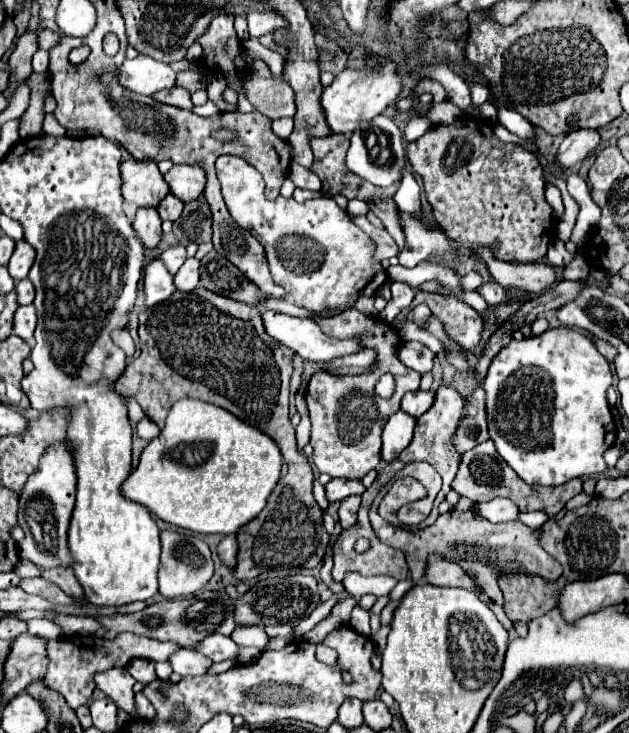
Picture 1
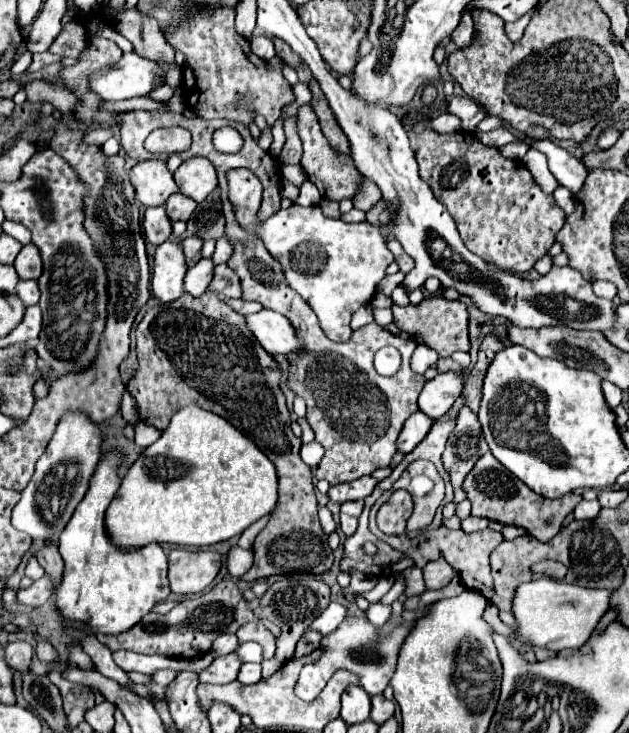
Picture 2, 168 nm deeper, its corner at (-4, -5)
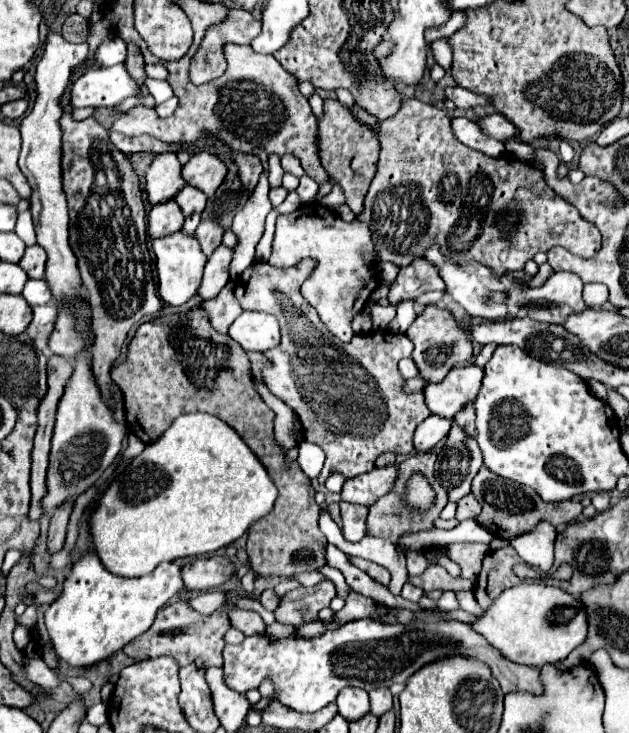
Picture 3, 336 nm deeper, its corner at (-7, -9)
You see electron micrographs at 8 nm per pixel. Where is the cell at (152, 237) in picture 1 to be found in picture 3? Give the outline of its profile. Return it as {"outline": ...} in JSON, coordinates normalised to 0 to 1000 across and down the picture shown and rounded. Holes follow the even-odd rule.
{"outline":[[[267,273],[242,281],[235,292],[235,317],[242,325],[264,322],[267,317],[280,317],[293,308],[293,292],[280,273]]]}

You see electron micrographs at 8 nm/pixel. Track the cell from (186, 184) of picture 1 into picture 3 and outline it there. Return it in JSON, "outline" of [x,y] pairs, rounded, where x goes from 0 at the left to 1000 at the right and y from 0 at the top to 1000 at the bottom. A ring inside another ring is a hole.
{"outline":[[[331,205],[308,210],[302,221],[289,229],[293,246],[302,254],[318,256],[328,267],[337,267],[347,259],[347,254],[359,243],[359,235],[362,235],[359,224]]]}

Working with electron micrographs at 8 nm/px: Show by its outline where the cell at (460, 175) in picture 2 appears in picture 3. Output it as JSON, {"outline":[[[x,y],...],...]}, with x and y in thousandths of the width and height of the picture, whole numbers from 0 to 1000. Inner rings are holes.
{"outline":[[[655,134],[639,142],[633,156],[604,169],[601,191],[607,205],[601,235],[582,265],[579,286],[566,295],[566,300],[588,308],[604,357],[623,357],[636,366],[652,363],[693,333],[719,360],[757,355],[789,377],[798,377],[830,368],[852,344],[871,344],[881,336],[893,336],[928,352],[954,341],[954,317],[948,317],[948,308],[935,306],[913,281],[871,256],[862,232],[814,213],[782,216],[738,199],[722,186],[715,166],[719,161],[703,147]]]}

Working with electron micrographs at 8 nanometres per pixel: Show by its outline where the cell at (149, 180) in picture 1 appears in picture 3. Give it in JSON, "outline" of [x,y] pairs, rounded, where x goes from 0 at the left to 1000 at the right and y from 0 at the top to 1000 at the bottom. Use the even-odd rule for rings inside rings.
{"outline":[[[277,207],[251,210],[235,235],[232,235],[232,259],[235,259],[235,276],[254,278],[261,273],[273,273],[286,256],[296,254],[296,246],[286,237],[289,224],[283,221]]]}

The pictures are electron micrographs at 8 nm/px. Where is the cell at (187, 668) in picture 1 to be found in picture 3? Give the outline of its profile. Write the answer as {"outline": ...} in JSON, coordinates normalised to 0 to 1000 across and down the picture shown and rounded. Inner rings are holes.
{"outline":[[[572,843],[550,849],[537,859],[515,862],[506,870],[477,870],[477,868],[461,868],[461,870],[426,870],[423,865],[410,868],[394,868],[388,870],[385,879],[378,881],[362,881],[356,884],[356,925],[359,933],[375,941],[375,944],[394,944],[394,941],[410,941],[413,933],[429,925],[436,933],[436,947],[439,955],[448,963],[458,963],[471,971],[506,971],[528,960],[537,950],[537,944],[550,936],[566,936],[582,944],[598,941],[598,939],[617,939],[630,930],[645,930],[661,914],[668,914],[677,906],[687,906],[693,900],[712,898],[712,895],[738,895],[750,898],[760,903],[769,903],[779,914],[782,922],[795,930],[795,939],[801,947],[811,944],[843,944],[843,947],[862,947],[865,936],[859,930],[859,911],[833,911],[824,906],[814,906],[811,900],[801,900],[795,889],[785,884],[776,884],[773,873],[757,868],[750,862],[747,851],[738,849],[655,849],[655,851],[620,851],[620,849],[604,849],[591,843]]]}

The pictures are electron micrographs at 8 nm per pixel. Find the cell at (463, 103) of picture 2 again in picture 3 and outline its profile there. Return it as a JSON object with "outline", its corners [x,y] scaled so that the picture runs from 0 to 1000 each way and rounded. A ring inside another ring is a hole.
{"outline":[[[779,156],[779,158],[766,161],[766,164],[760,164],[760,169],[763,169],[763,175],[769,175],[769,180],[785,186],[798,196],[804,196],[808,191],[814,191],[820,186],[820,175],[795,156]]]}

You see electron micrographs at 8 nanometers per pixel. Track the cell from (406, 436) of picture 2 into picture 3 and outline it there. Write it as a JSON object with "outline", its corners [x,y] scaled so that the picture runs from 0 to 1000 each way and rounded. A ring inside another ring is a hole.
{"outline":[[[680,568],[658,589],[658,611],[665,617],[684,617],[703,598],[712,595],[719,573],[703,568]]]}

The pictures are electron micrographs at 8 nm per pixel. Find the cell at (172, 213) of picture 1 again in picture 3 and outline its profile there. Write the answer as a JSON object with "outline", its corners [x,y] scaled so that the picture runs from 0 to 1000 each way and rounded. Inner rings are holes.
{"outline":[[[296,254],[296,256],[289,256],[289,259],[280,265],[277,273],[286,278],[293,295],[302,295],[305,289],[321,289],[321,286],[324,286],[331,267],[328,267],[324,262],[318,262],[315,256]]]}

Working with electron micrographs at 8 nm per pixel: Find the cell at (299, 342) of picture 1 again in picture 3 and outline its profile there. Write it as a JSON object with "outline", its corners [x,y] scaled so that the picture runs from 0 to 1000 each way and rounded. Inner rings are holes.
{"outline":[[[388,423],[372,442],[362,447],[366,461],[372,461],[388,477],[420,480],[445,467],[445,445],[432,428]]]}

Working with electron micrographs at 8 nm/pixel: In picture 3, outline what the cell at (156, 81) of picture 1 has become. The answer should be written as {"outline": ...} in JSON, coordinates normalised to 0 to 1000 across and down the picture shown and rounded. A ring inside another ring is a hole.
{"outline":[[[184,87],[175,93],[143,93],[114,117],[114,145],[118,147],[134,147],[134,145],[178,147],[197,134],[213,131],[216,126],[219,126],[219,117],[203,104],[197,87]]]}

